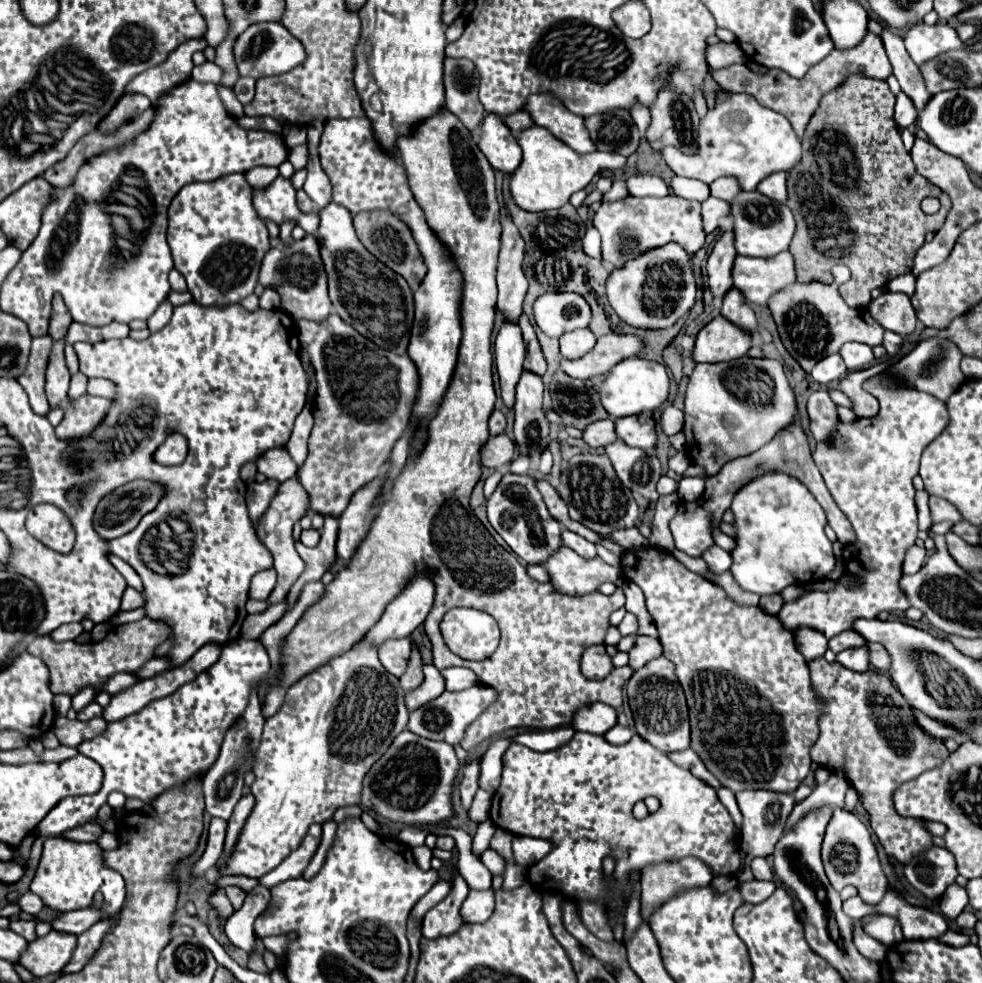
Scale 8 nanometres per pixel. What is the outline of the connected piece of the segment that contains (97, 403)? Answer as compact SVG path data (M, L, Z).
M83 396L75 402L65 400L65 418L55 428L59 440L79 440L93 434L105 420L111 400L97 396Z

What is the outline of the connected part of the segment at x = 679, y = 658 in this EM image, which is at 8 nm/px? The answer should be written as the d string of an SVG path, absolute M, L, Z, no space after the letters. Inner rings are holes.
M633 548L627 550L623 554L621 560L621 568L623 568L623 576L633 580L635 584L639 584L639 588L645 594L645 602L647 602L647 610L651 612L651 618L657 626L659 632L659 640L663 644L663 656L667 656L673 664L675 664L675 672L677 678L685 690L687 696L687 706L689 706L689 724L691 724L691 748L695 750L695 754L703 760L703 764L707 766L707 770L713 772L713 776L721 782L721 786L739 792L739 790L759 790L759 788L767 788L767 790L777 790L777 792L793 792L801 780L809 774L809 750L811 744L815 744L815 740L819 738L819 718L823 716L827 704L825 700L821 700L817 696L817 692L811 686L811 676L809 676L809 668L807 668L807 660L803 658L803 654L797 650L795 646L795 636L793 632L785 630L783 624L779 624L777 616L771 616L767 612L763 612L761 608L747 608L747 606L739 606L735 604L721 586L705 580L699 574L689 572L681 562L677 562L669 552L663 552L659 548Z

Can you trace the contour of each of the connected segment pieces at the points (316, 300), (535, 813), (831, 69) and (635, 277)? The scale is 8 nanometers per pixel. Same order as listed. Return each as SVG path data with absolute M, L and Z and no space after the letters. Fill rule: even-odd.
M313 234L305 236L299 242L279 242L275 248L271 248L263 260L259 282L265 288L275 288L281 294L281 310L293 318L323 322L331 314L333 304L327 294L327 272L319 250L319 240Z
M575 732L569 744L549 750L549 752L535 752L521 744L511 744L503 756L503 778L497 788L497 794L493 796L491 820L495 826L519 834L519 836L531 836L531 838L545 838L553 842L553 850L539 860L533 868L527 868L527 878L533 888L537 890L555 890L571 900L587 900L597 902L609 920L611 926L617 924L619 912L609 908L611 898L611 882L603 874L601 860L605 856L617 858L617 870L613 872L613 884L623 894L623 912L627 912L629 898L633 892L631 874L643 872L643 868L667 860L683 860L687 856L699 858L709 866L713 876L735 876L741 868L741 850L733 842L735 838L735 824L725 810L725 806L719 802L717 792L695 778L691 772L679 768L677 764L671 764L667 756L653 748L647 740L641 736L633 736L623 746L613 746L603 740L603 736L595 736L589 732ZM657 796L661 802L661 808L657 810L657 816L649 816L647 820L637 820L633 816L635 802Z
M867 32L865 40L861 44L857 44L855 48L851 48L847 52L833 50L823 62L815 64L815 68L811 68L803 78L793 78L793 76L787 76L787 72L773 70L773 68L767 70L767 74L755 74L745 64L733 64L733 66L715 70L713 78L715 78L715 82L721 88L725 88L729 92L751 94L751 96L755 96L755 100L761 106L783 114L791 122L791 126L797 132L797 136L803 136L805 126L811 120L811 116L817 112L821 98L827 92L831 92L837 86L841 86L851 74L863 74L863 76L875 78L875 80L887 80L893 74L891 62L889 62L889 58L885 54L885 48L883 48L883 42L881 42L879 36Z
M673 242L661 248L651 248L641 256L627 260L621 268L613 268L605 282L605 288L611 308L619 314L623 322L635 328L673 326L693 308L697 294L691 256L679 244Z

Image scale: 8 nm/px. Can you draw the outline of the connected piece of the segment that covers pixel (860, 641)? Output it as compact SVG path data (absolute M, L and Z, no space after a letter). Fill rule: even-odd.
M845 630L845 632L841 632L841 634L837 634L837 636L833 636L833 638L829 640L829 648L831 648L835 654L839 654L839 652L843 652L843 650L847 650L847 648L863 646L863 644L865 644L865 638L863 638L859 632L855 632L855 630Z

